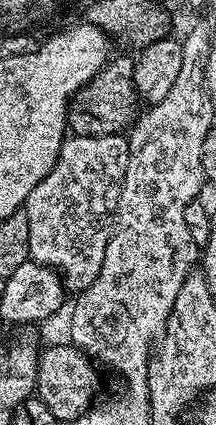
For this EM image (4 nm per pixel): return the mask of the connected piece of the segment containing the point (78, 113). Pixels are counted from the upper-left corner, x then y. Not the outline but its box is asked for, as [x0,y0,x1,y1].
[67,57,139,136]

